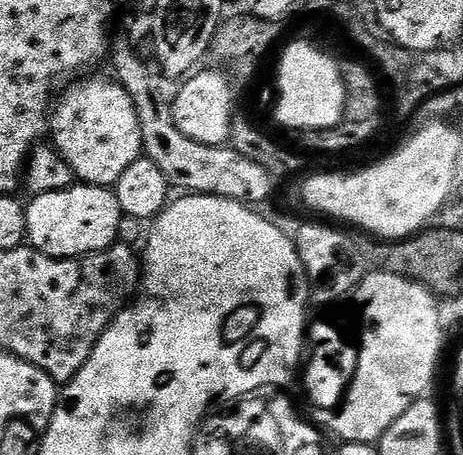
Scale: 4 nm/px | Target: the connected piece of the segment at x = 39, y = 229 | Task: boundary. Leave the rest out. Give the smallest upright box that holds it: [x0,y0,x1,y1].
[26,184,122,258]

